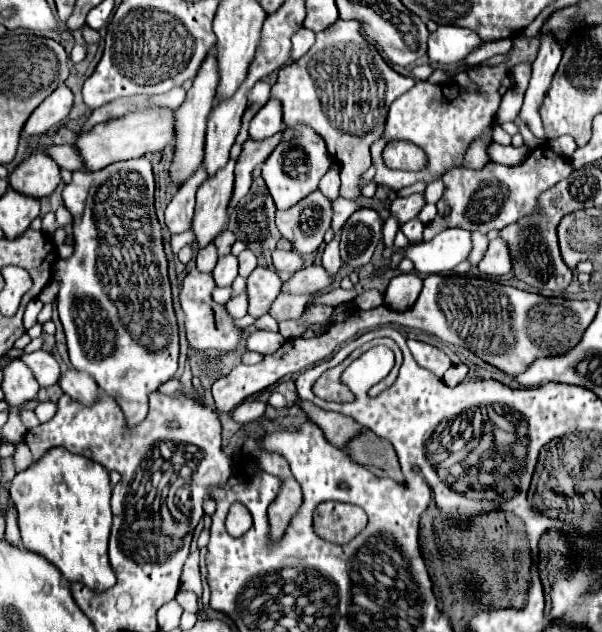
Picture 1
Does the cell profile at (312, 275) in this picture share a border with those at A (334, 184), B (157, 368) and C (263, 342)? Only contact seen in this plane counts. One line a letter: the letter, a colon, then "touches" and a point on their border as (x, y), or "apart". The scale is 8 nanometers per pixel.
A: apart
B: apart
C: apart

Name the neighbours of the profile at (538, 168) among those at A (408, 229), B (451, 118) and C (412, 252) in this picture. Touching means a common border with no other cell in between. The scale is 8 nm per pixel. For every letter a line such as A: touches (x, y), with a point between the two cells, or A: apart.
A: touches (423, 233)
B: touches (450, 169)
C: touches (446, 229)

